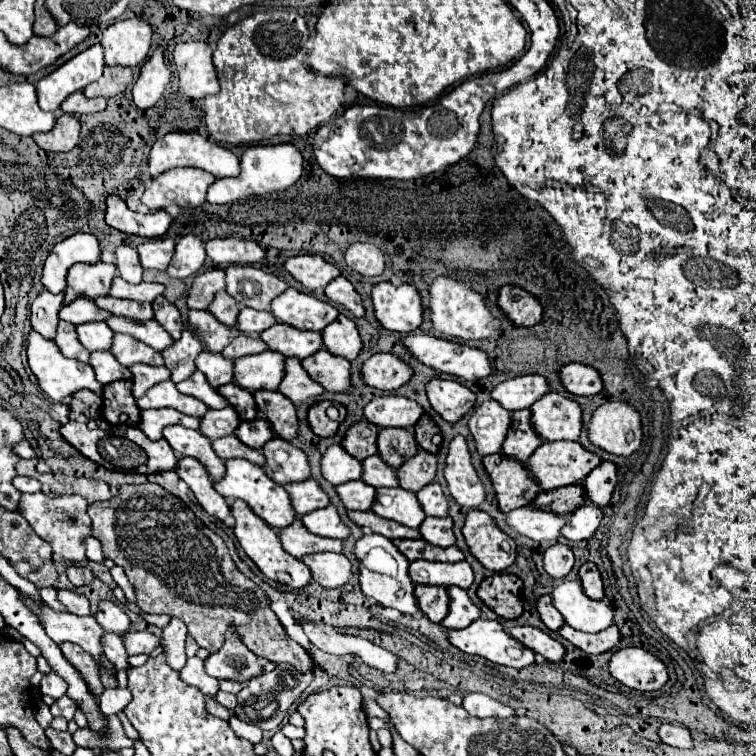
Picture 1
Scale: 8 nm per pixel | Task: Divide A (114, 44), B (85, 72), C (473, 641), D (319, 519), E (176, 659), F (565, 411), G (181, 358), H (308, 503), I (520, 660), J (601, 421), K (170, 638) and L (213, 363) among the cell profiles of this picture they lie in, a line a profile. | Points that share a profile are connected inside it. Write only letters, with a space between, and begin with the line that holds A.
A
B
C I
D
E K
F
G
H
J
L

